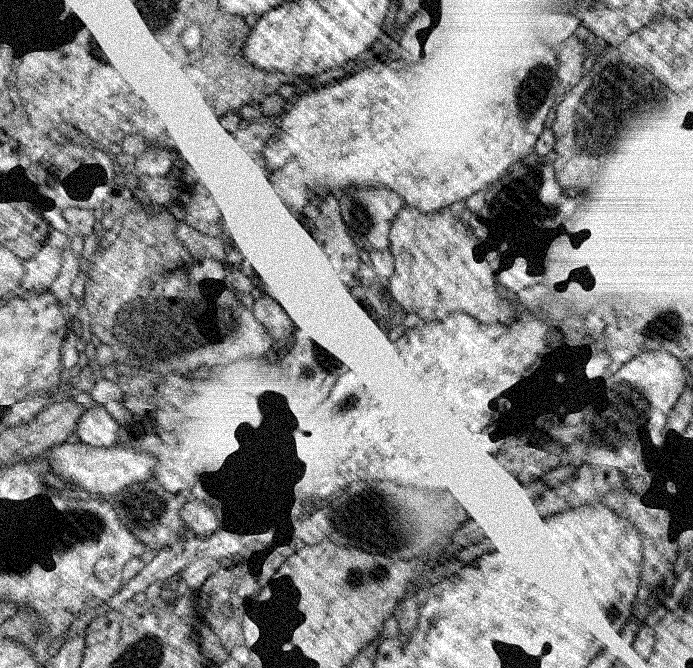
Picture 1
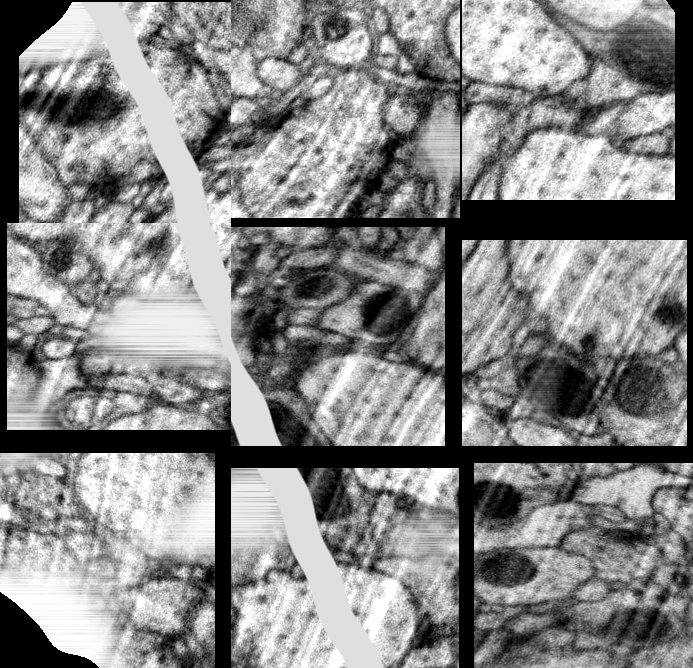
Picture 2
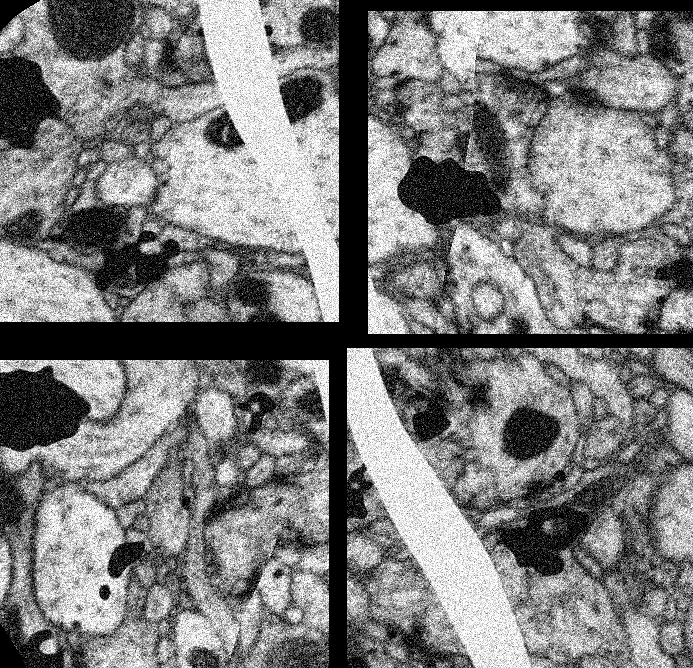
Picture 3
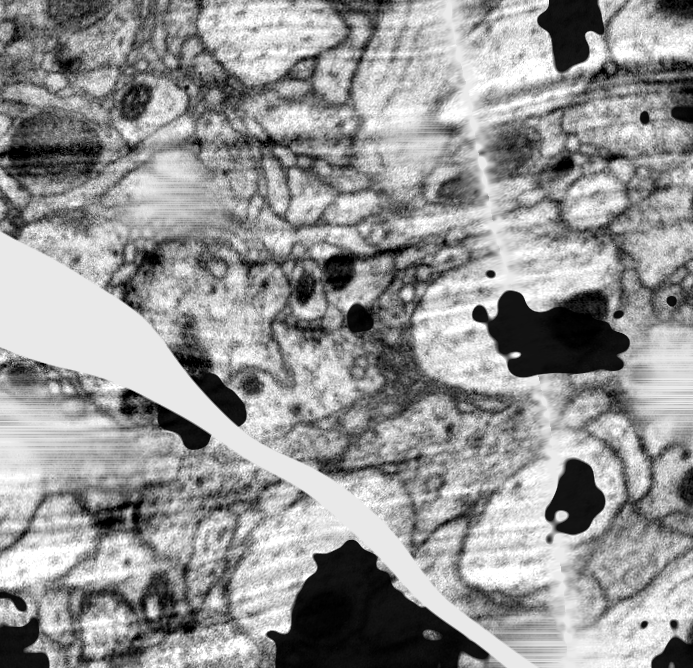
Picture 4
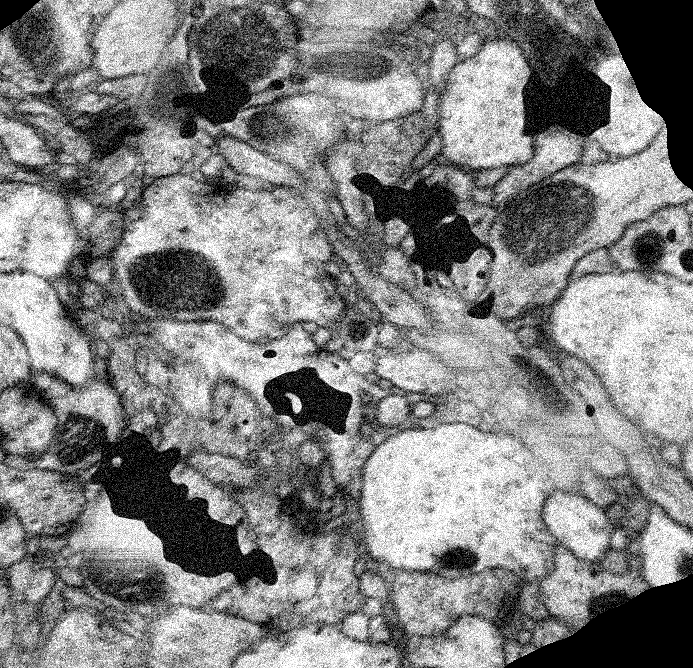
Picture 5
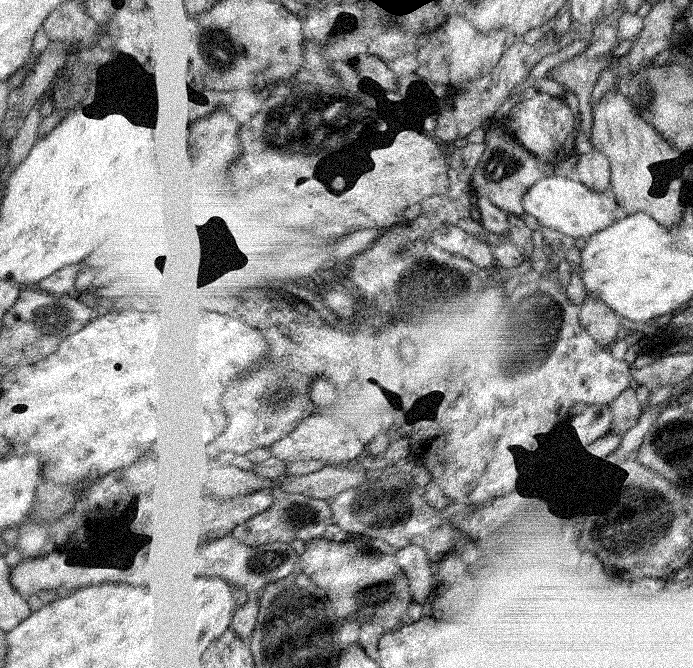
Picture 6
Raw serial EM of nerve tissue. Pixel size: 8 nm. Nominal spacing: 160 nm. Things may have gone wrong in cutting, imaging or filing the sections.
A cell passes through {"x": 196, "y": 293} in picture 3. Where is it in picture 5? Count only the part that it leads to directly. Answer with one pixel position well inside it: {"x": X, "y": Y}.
{"x": 549, "y": 226}

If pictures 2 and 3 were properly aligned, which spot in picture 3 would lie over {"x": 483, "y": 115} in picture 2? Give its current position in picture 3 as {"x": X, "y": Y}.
{"x": 130, "y": 488}

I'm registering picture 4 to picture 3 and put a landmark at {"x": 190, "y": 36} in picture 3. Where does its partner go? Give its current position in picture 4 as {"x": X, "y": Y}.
{"x": 691, "y": 324}

